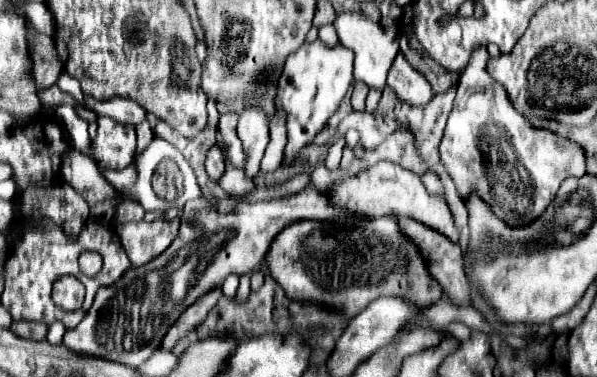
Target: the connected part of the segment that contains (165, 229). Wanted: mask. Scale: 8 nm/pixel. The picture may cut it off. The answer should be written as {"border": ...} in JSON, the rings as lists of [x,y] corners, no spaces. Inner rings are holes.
{"border":[[[179,218],[175,220],[153,220],[153,222],[127,222],[115,226],[121,236],[123,248],[131,264],[137,268],[141,264],[157,258],[175,240],[179,230]]]}

